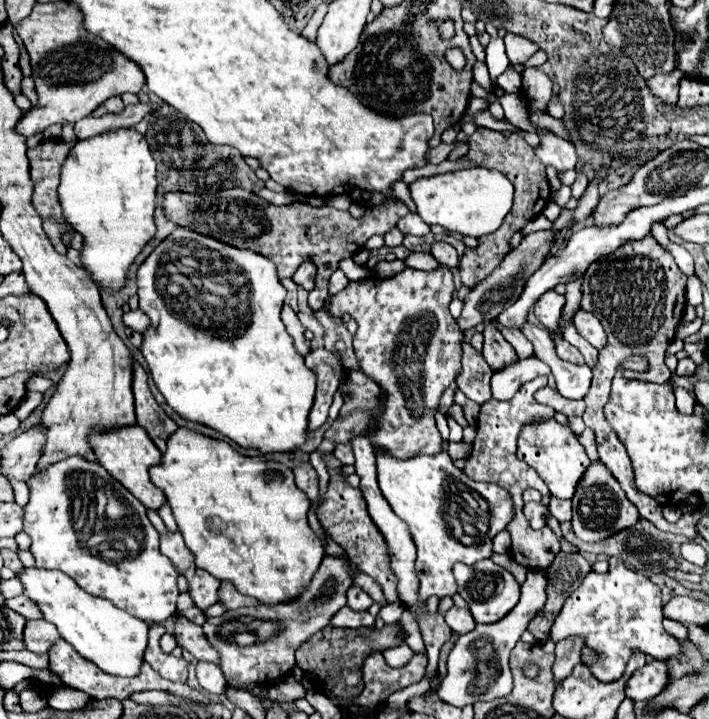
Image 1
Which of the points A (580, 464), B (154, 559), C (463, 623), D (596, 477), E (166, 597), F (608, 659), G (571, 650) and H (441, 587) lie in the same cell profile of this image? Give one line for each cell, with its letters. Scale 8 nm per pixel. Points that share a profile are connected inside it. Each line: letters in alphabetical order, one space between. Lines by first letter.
A
B E
C
D
F
G
H

